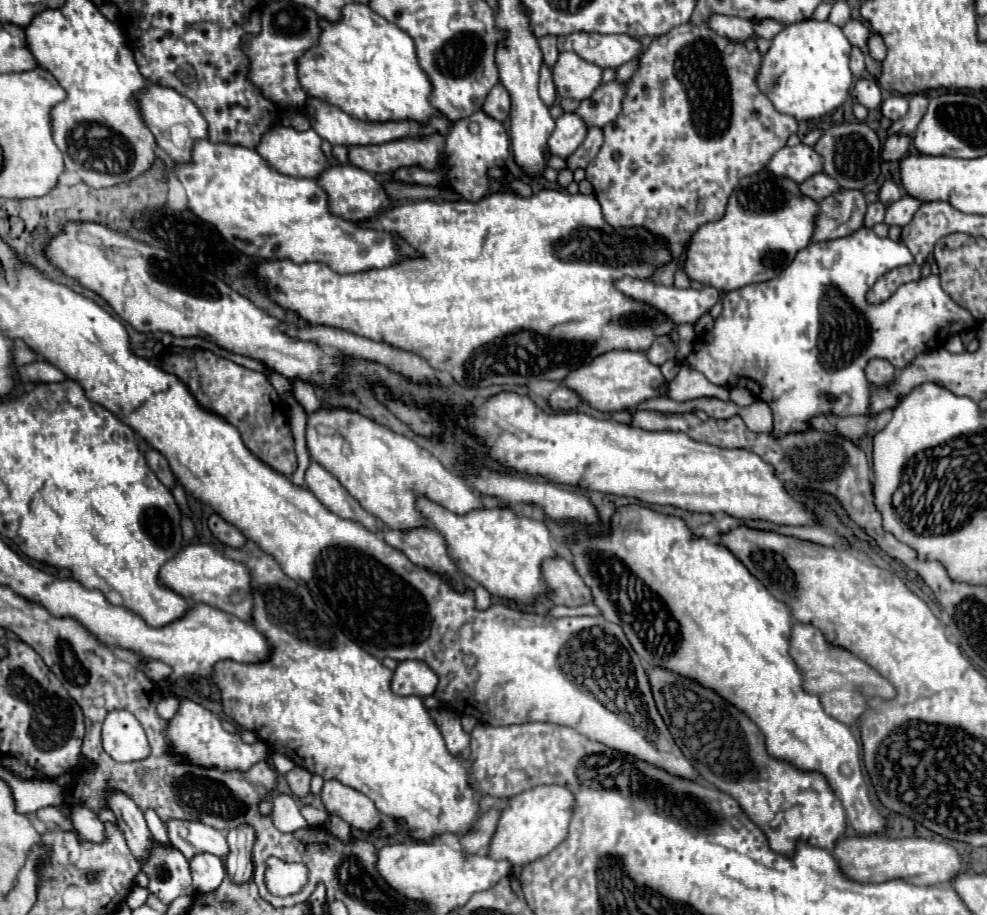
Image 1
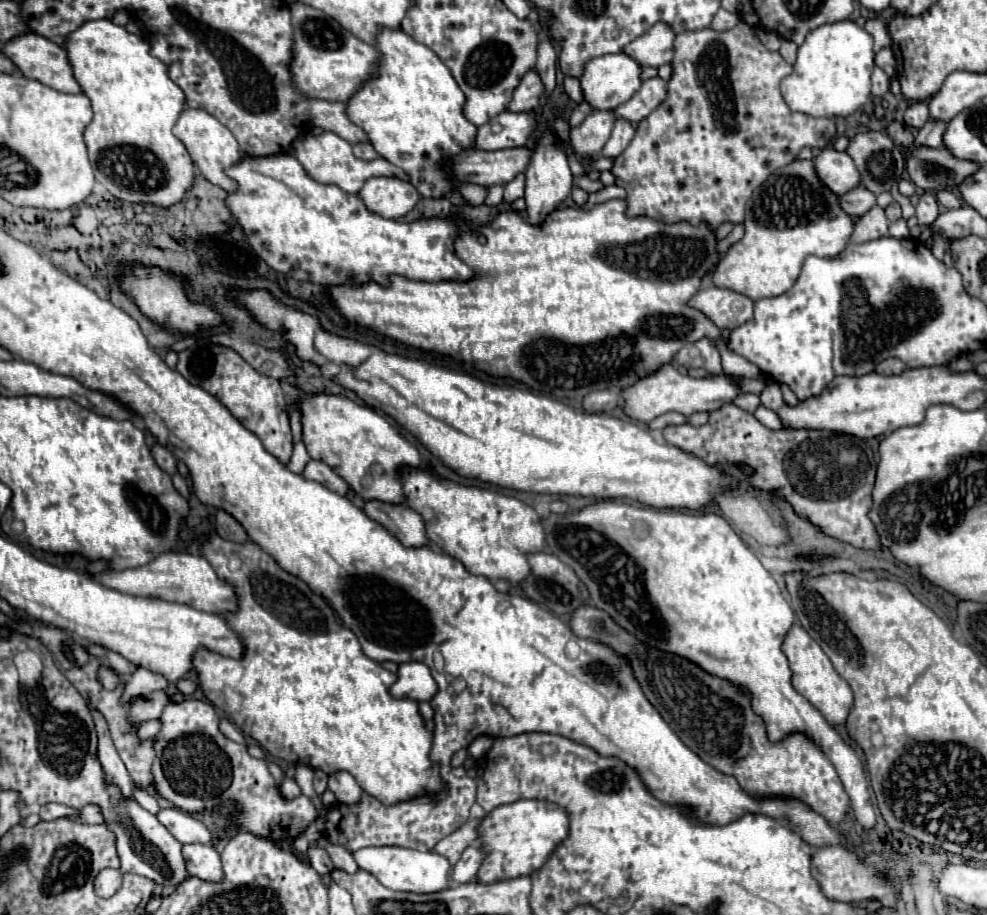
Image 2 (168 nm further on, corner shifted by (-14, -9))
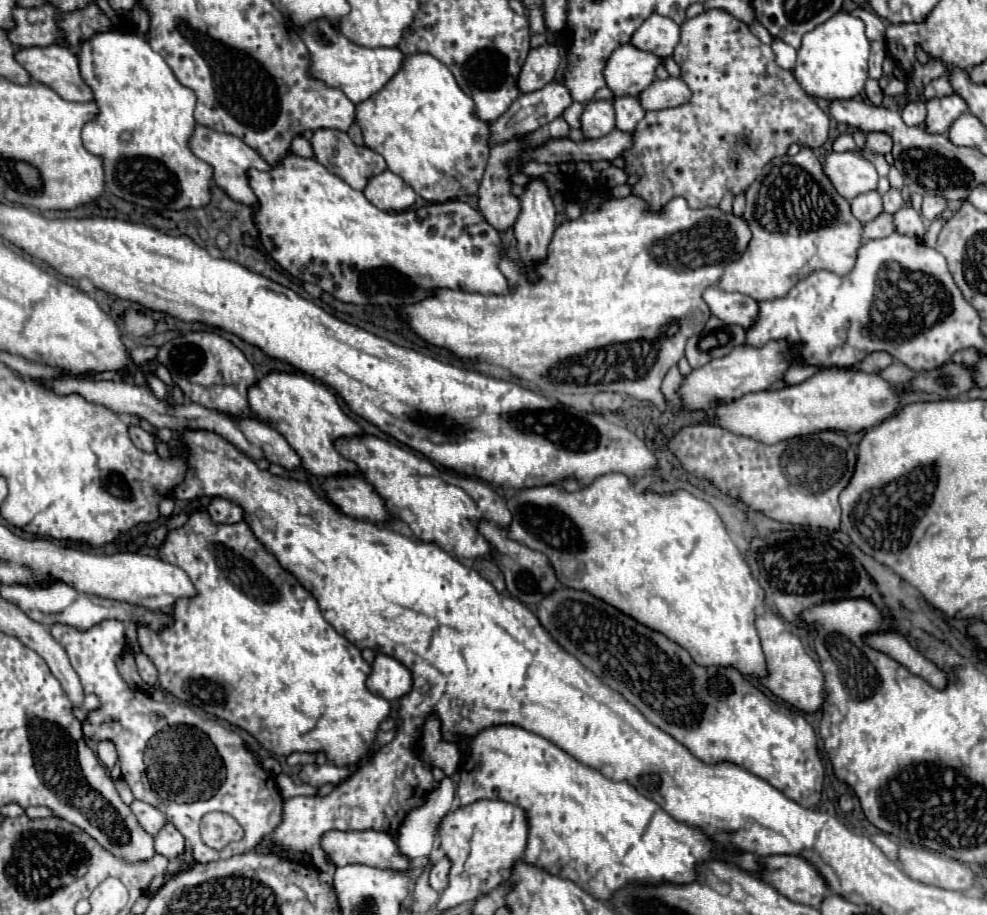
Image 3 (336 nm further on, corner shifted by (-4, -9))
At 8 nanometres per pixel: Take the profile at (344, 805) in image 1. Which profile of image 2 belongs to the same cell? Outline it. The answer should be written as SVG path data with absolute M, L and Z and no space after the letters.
M348 771L332 773L328 777L328 789L336 795L336 799L340 803L348 803L348 805L358 801L358 797L362 793L362 787L356 783L356 779Z

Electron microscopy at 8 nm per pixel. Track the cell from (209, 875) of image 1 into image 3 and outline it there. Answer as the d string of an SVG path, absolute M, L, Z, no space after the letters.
M170 823L154 837L154 841L156 841L156 853L164 855L170 861L182 859L182 853L186 853L186 841L182 833Z

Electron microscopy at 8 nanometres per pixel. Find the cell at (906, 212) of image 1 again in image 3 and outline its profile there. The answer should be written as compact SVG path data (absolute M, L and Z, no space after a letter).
M926 195L924 199L922 199L922 215L926 217L926 219L936 219L942 211L944 211L944 207L946 207L946 201L942 199L942 197L934 197L934 195Z

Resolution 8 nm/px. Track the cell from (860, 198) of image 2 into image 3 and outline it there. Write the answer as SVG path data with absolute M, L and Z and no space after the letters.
M876 191L860 193L858 197L854 197L850 201L850 205L852 205L852 215L860 223L866 223L866 221L870 221L882 213L882 197Z

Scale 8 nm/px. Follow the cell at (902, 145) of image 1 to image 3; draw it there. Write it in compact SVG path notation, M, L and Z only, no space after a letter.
M958 95L930 99L926 101L926 107L928 107L928 115L926 115L924 129L928 129L928 133L948 133L952 121L964 111L968 111L966 101Z

